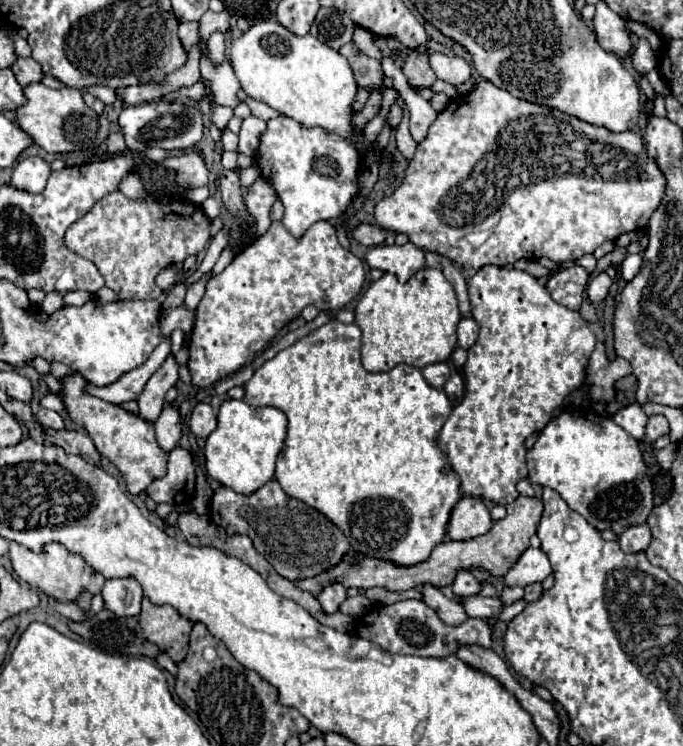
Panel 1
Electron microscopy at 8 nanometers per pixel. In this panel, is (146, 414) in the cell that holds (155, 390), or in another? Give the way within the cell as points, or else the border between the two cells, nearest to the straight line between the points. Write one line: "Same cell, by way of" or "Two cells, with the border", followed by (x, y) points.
Same cell, by way of (143, 402)

